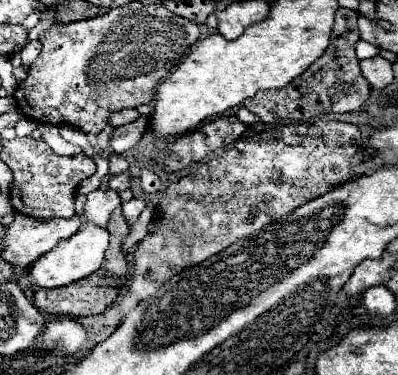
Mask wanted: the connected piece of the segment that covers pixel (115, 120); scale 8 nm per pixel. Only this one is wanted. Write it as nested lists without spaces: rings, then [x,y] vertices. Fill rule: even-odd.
[[[119,110],[115,114],[109,114],[109,126],[123,126],[123,124],[131,124],[139,118],[137,110]]]

